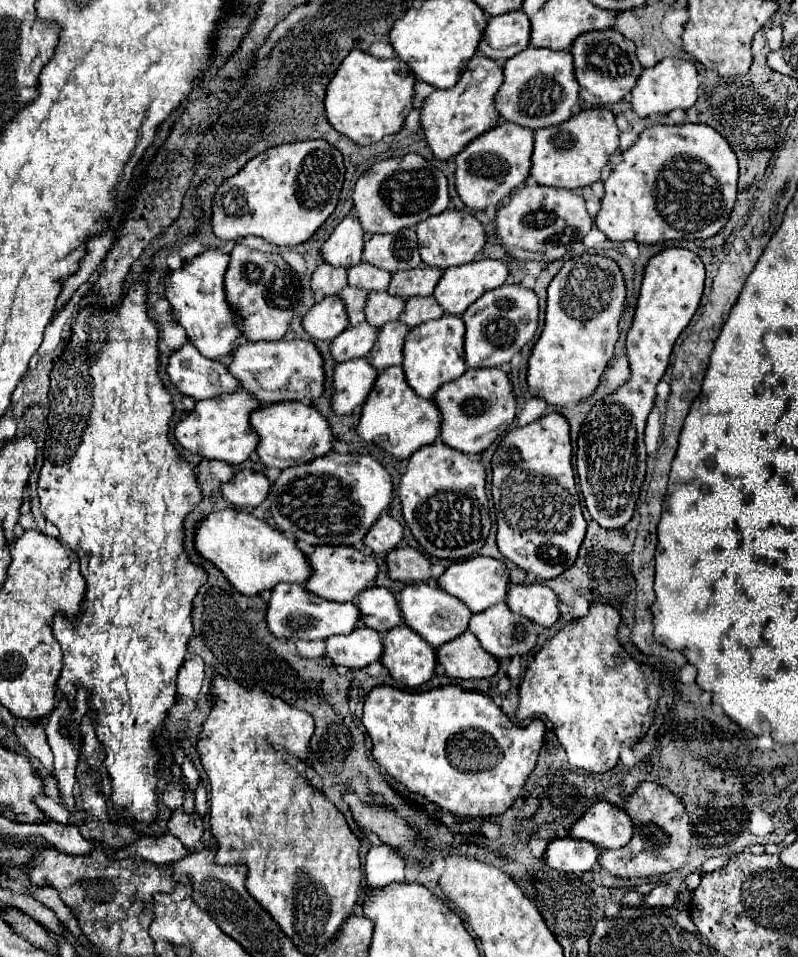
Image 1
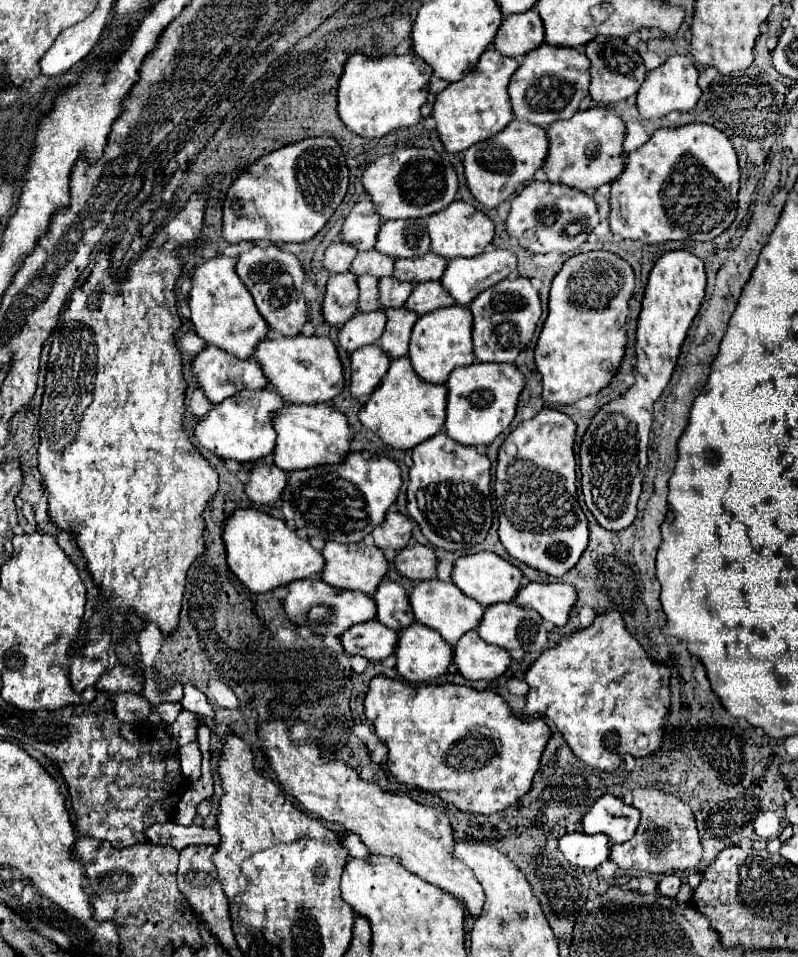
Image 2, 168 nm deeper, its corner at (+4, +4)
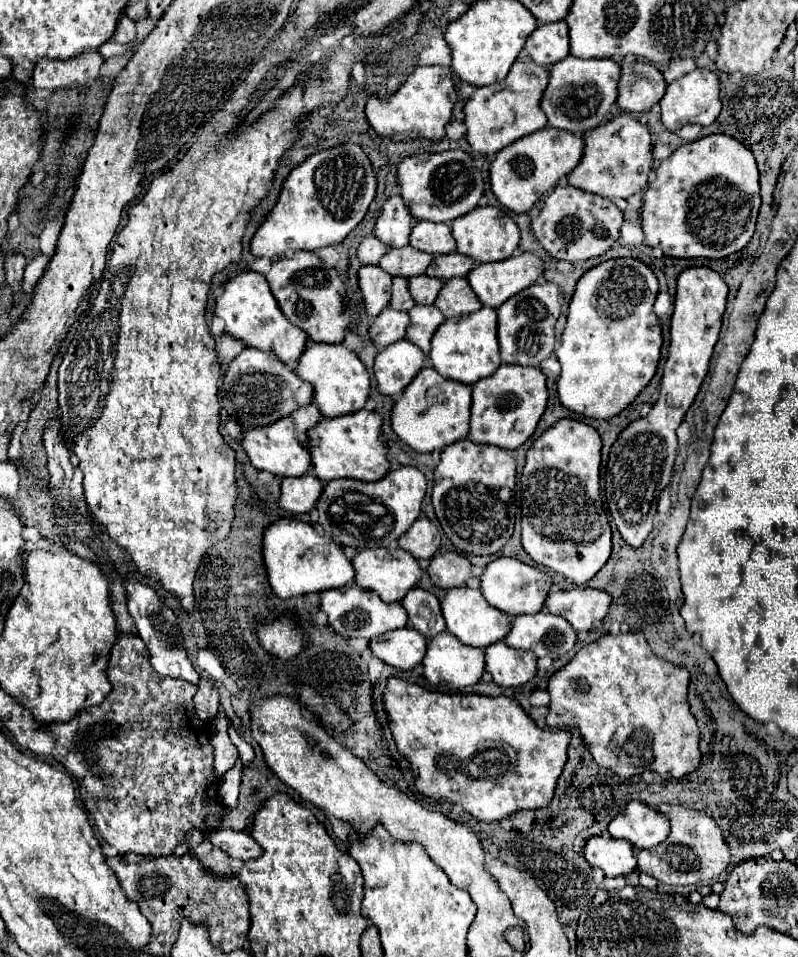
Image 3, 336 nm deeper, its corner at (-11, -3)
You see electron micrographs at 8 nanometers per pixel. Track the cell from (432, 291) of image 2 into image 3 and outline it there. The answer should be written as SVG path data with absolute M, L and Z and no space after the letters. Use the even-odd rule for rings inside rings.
M452 278L444 282L444 288L440 290L434 306L438 306L446 318L456 318L480 310L482 302L466 278Z

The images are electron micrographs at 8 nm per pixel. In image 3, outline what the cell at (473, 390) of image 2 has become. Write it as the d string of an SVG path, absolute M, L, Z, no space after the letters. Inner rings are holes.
M502 364L490 378L482 378L472 384L470 440L492 444L504 450L516 450L534 434L546 404L546 376L540 368Z

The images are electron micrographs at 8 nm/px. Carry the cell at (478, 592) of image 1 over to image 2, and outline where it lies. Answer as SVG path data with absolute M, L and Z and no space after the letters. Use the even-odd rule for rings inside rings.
M481 551L481 553L459 557L455 561L455 567L453 567L453 573L451 573L451 581L467 597L475 599L483 607L493 605L493 603L499 603L499 601L513 601L513 597L517 595L521 577L523 577L523 573L521 573L519 567L507 563L505 559L501 559L499 555L489 553L489 551Z

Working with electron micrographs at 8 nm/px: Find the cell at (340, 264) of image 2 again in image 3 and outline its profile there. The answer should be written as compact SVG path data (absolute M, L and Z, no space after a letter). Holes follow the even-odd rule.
M368 234L358 248L358 258L364 264L378 264L386 252L388 252L388 246L382 240L376 240L374 234Z

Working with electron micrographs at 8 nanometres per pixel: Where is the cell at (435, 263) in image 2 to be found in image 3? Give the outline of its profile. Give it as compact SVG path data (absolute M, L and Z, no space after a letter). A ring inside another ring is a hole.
M458 252L440 254L436 256L434 264L426 270L426 274L440 280L450 280L450 278L466 276L472 270L472 266L474 266L474 260L464 254L458 254Z

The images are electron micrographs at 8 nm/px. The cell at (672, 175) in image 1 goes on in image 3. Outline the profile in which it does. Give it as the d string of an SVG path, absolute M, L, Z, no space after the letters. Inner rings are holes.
M710 134L696 142L684 144L656 170L654 182L648 184L642 208L642 230L648 246L658 246L672 258L710 258L720 260L740 252L754 236L760 210L758 168L752 152L726 134Z

